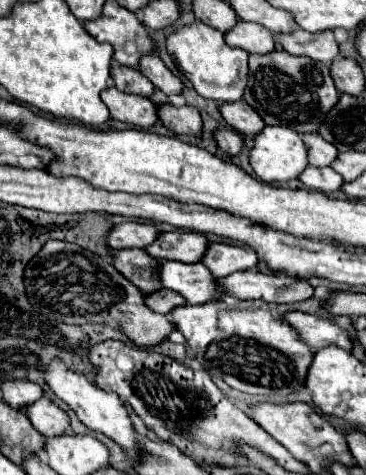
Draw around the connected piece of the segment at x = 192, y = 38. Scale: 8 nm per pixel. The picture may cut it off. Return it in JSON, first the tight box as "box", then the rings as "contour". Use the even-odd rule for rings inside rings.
{"box":[165,22,249,104],"contour":[[[193,22],[189,26],[179,26],[167,36],[165,42],[167,54],[173,56],[175,66],[179,72],[193,84],[197,94],[203,98],[211,98],[217,104],[223,102],[233,102],[241,100],[243,90],[245,90],[245,80],[249,74],[247,68],[247,52],[241,48],[231,48],[223,40],[223,32],[203,24],[203,22]]]}

